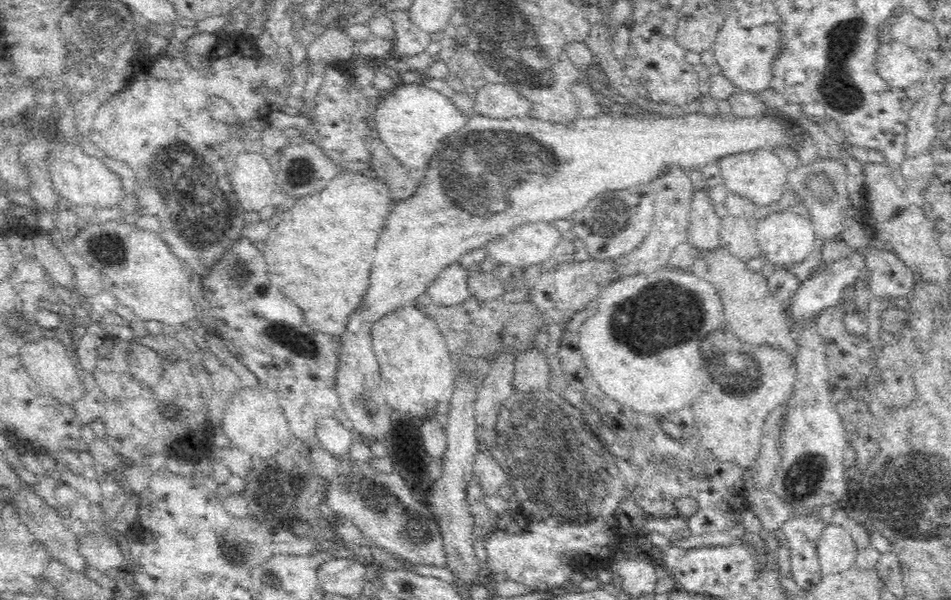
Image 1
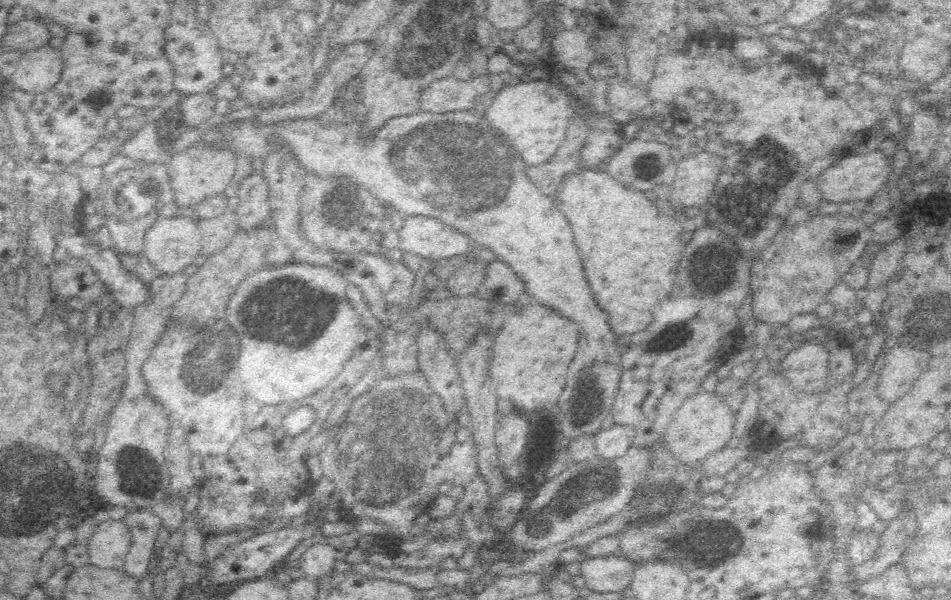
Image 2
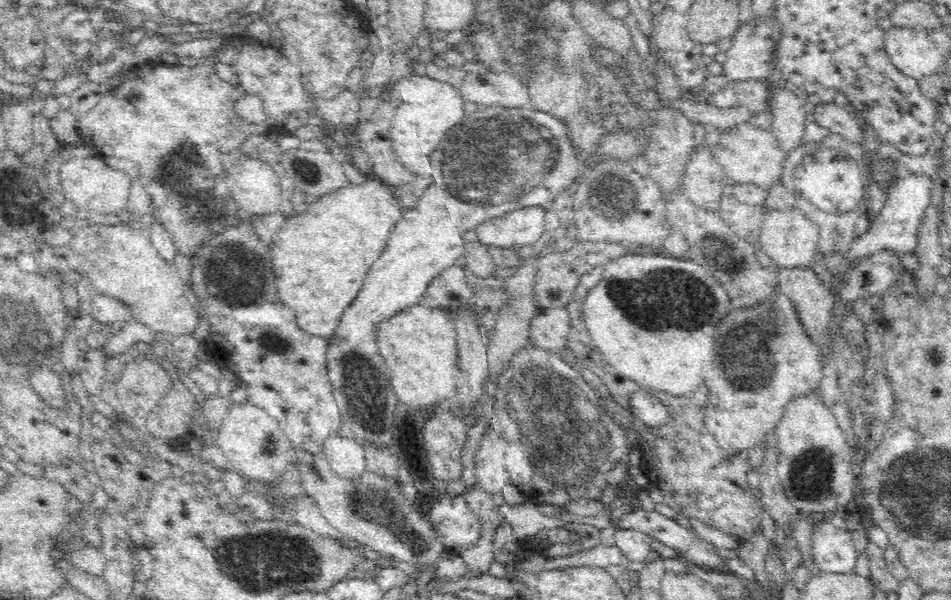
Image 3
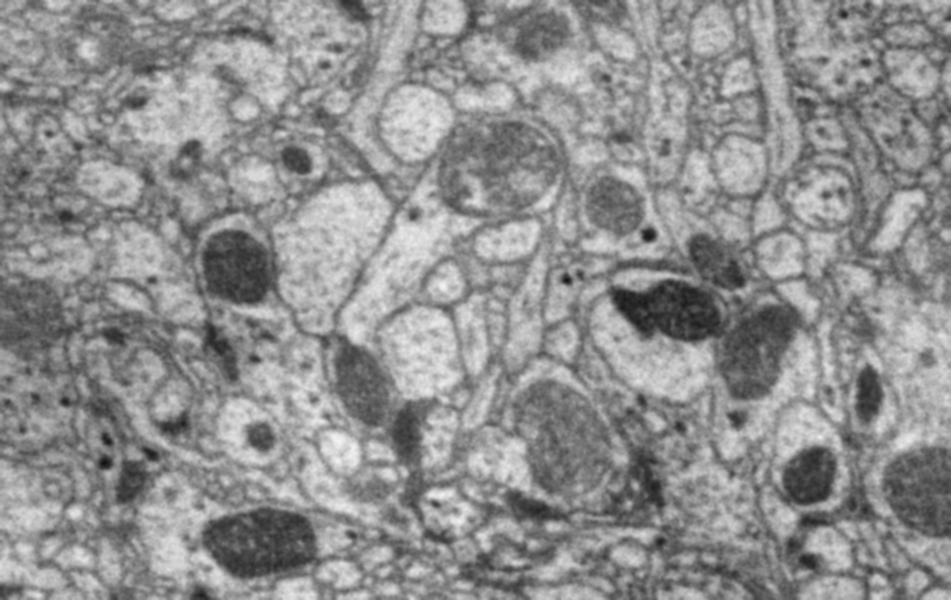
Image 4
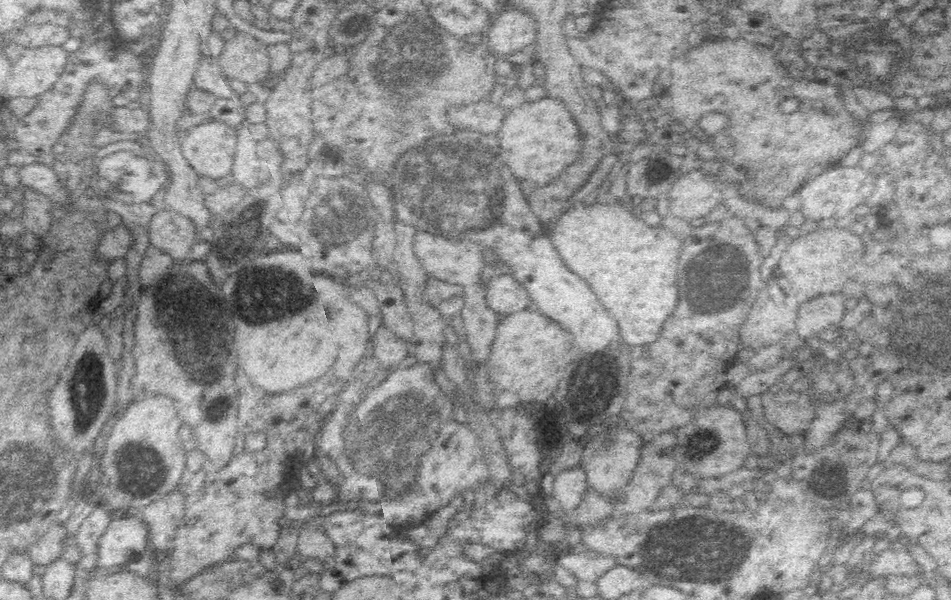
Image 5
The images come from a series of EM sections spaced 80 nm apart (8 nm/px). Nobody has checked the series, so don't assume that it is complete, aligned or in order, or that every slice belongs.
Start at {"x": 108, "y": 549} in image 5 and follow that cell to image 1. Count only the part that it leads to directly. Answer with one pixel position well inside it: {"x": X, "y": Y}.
{"x": 836, "y": 550}

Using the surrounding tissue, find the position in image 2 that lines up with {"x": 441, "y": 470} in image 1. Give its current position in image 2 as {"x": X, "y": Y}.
{"x": 506, "y": 465}

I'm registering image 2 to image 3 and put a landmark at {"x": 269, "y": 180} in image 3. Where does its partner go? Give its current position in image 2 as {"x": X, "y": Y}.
{"x": 684, "y": 172}

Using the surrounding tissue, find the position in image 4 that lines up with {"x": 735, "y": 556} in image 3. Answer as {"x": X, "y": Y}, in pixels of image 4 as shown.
{"x": 736, "y": 561}

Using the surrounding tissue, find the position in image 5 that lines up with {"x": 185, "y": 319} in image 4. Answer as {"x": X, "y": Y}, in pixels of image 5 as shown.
{"x": 769, "y": 334}

